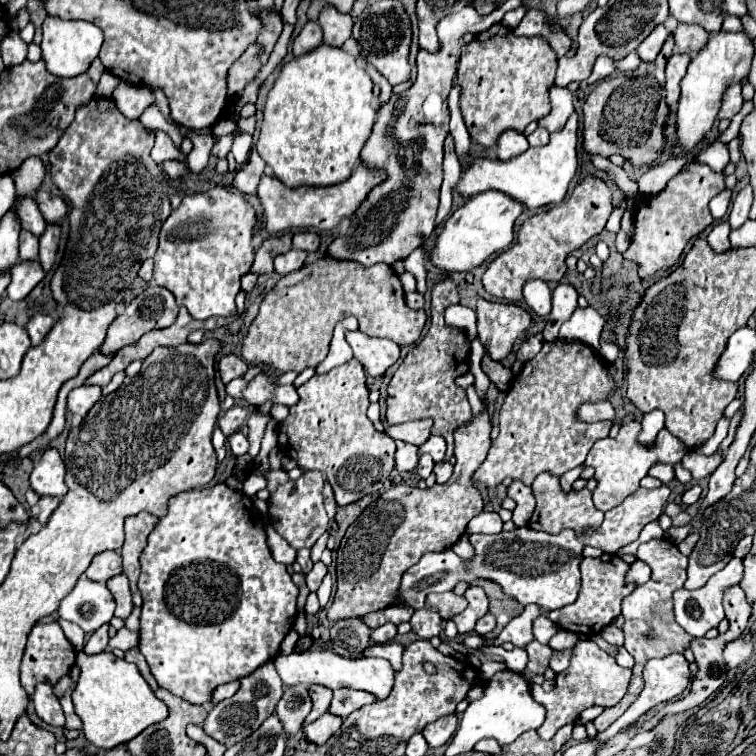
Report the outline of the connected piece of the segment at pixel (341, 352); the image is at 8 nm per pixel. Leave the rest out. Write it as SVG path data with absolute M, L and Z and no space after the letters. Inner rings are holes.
M348 316L344 318L342 322L336 324L336 330L334 330L334 338L330 342L330 352L328 356L316 366L316 374L326 374L330 372L332 368L348 362L352 358L352 350L350 346L346 344L346 338L344 338L344 332L346 330L356 330L358 328L358 322L354 316Z

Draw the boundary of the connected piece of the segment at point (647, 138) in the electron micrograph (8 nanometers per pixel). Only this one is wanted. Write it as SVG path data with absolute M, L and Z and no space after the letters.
M670 34L670 38L664 42L662 46L662 52L658 54L658 58L654 62L642 62L634 72L630 74L618 74L618 76L610 76L610 78L604 78L586 98L586 104L584 104L584 150L588 156L612 156L612 154L620 154L624 158L631 160L634 165L641 166L643 164L646 166L652 166L652 162L660 156L660 150L664 146L664 122L666 122L666 116L668 116L668 106L664 104L664 66L668 62L668 58L672 56L674 52L674 38Z

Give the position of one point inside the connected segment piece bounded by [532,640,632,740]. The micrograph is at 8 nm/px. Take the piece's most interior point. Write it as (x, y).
(594, 677)

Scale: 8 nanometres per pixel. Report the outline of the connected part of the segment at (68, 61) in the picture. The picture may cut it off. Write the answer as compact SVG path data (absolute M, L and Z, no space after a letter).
M48 16L42 24L42 58L46 60L46 68L48 72L62 76L62 78L74 78L84 74L90 64L94 62L94 58L98 58L98 52L102 48L102 30L98 26L94 26L92 22L80 22L80 20L62 20L56 16Z

